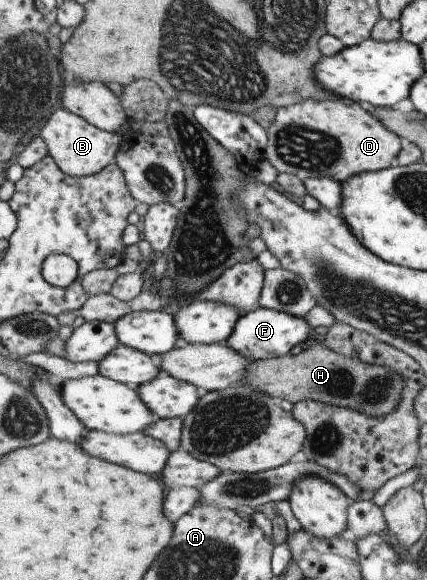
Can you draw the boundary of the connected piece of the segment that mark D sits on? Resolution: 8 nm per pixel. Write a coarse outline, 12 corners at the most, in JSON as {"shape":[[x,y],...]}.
{"shape":[[346,100],[279,108],[267,158],[344,184],[403,139]]}

